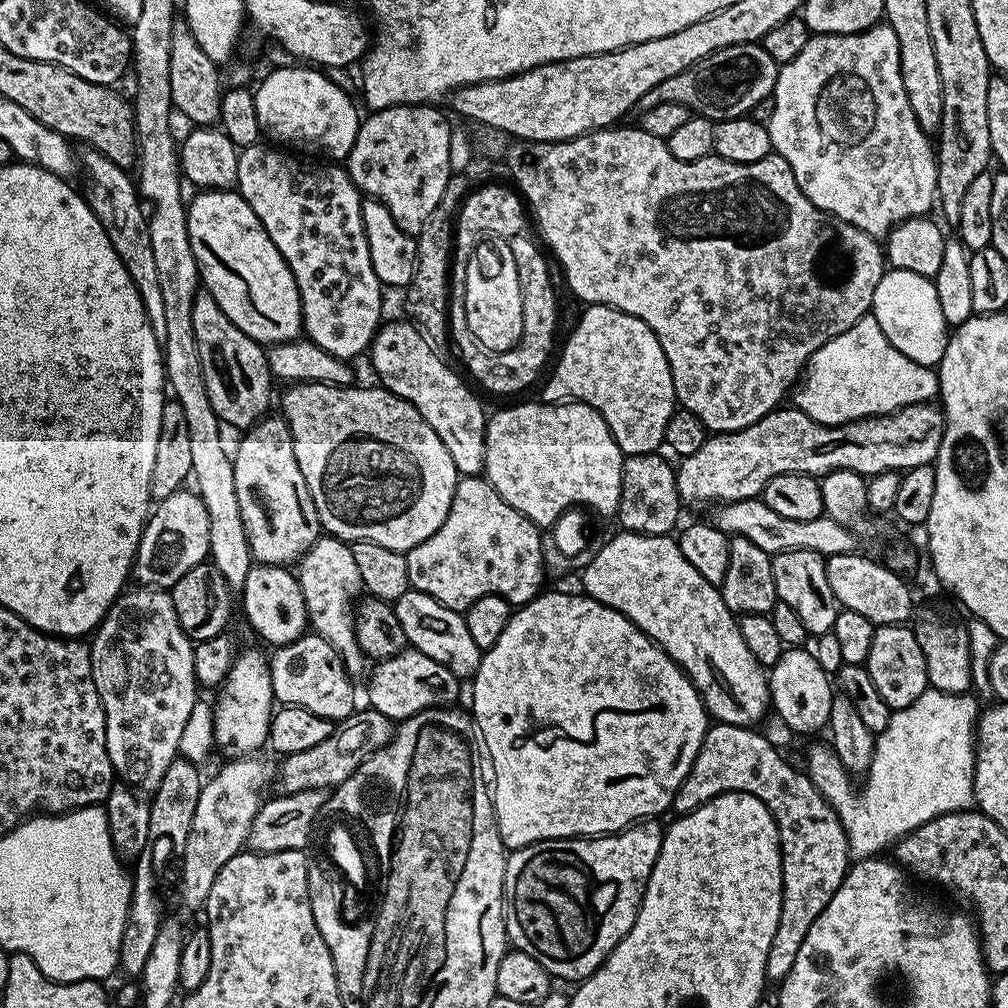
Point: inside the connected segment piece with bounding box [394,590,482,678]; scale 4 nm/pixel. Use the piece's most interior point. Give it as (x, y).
(431, 628)

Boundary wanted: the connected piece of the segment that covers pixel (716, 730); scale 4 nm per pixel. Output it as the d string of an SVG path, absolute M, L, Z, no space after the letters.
M713 723L704 733L704 741L692 763L692 769L686 774L682 786L676 791L672 800L671 811L676 814L693 812L698 805L721 796L724 792L745 792L754 794L768 807L776 823L780 835L780 869L782 870L782 910L778 914L778 930L774 930L774 942L770 942L770 954L766 954L765 977L769 981L779 982L790 974L790 966L798 958L798 950L802 950L802 942L806 942L806 934L810 934L810 926L826 910L826 902L834 898L838 886L842 886L848 875L850 857L848 839L842 830L842 822L838 814L826 802L826 798L812 785L812 780L803 771L791 768L780 757L780 752L763 736L751 727L743 724Z

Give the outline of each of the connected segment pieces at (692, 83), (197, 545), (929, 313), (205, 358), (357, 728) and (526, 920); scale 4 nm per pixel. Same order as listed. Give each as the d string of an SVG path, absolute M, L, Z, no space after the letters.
M763 43L726 46L694 62L694 66L682 70L682 74L658 82L654 90L638 98L635 111L643 114L646 110L654 110L654 106L662 106L662 102L678 102L678 106L686 106L689 113L705 116L713 122L747 116L758 102L775 93L780 70L781 65L766 54Z
M181 490L170 494L155 505L149 515L140 545L136 547L134 576L144 586L155 586L160 590L170 590L194 566L205 563L208 550L208 515L199 495L192 490Z
M889 267L878 282L878 290L874 290L870 312L876 317L878 326L882 326L882 334L886 334L906 358L919 364L939 365L949 333L942 318L942 306L938 306L938 290L929 277Z
M207 290L197 291L192 302L192 321L206 394L214 414L227 427L229 424L239 430L251 428L267 413L264 411L268 408L268 391L274 385L265 349L222 314L218 302Z
M371 708L365 710L359 709L348 716L344 723L341 723L326 738L326 742L318 742L318 746L310 746L310 750L302 750L298 754L290 754L283 757L279 762L278 778L280 774L280 789L284 794L293 792L314 792L317 790L332 790L336 785L346 782L360 768L362 761L366 760L378 749L384 748L388 744L394 731L392 722L387 716L382 715L380 711L374 711Z
M655 819L595 838L539 840L507 853L504 925L511 947L530 954L553 978L588 979L634 926L644 885L664 841Z

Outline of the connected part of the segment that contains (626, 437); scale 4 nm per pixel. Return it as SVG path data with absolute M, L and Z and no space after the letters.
M590 304L583 311L576 329L569 334L568 341L560 352L560 361L557 362L552 377L543 381L543 399L547 403L558 404L571 398L598 410L625 456L657 451L664 444L666 422L678 408L674 378L670 374L670 362L666 362L662 342L658 342L654 330L650 330L642 318L631 316L617 308Z

